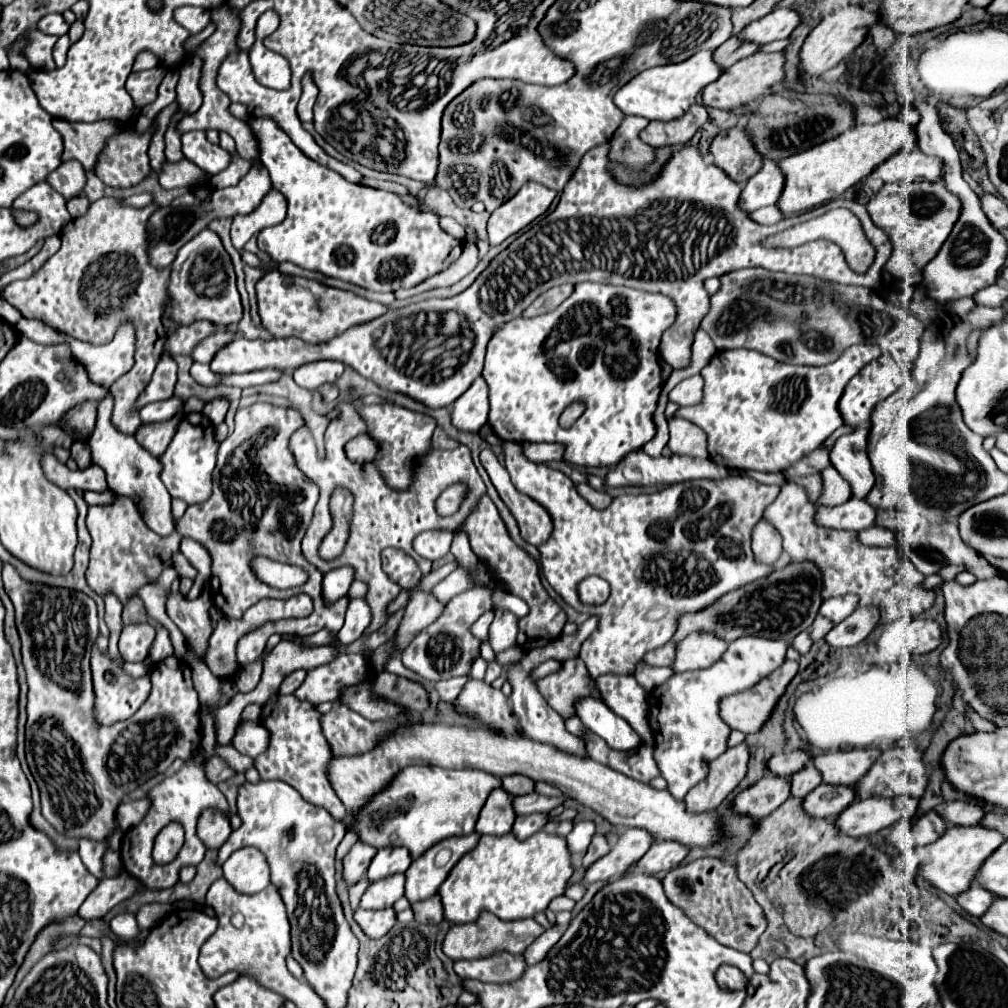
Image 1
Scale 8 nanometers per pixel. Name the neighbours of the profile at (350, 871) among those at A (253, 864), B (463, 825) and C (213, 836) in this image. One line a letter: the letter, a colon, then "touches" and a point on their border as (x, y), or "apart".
A: apart
B: touches (368, 844)
C: apart

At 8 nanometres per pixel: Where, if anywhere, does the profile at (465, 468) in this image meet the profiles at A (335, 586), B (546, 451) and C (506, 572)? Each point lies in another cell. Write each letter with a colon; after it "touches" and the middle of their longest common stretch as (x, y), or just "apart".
A: touches (343, 566)
B: apart
C: touches (471, 512)

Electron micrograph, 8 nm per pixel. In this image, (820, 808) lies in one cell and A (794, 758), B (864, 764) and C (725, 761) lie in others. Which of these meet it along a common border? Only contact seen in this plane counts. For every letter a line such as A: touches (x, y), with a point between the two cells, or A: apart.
A: apart
B: touches (837, 785)
C: apart

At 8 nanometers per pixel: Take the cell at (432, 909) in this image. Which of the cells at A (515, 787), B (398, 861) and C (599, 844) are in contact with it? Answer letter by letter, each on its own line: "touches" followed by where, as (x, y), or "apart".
A: apart
B: apart
C: apart

